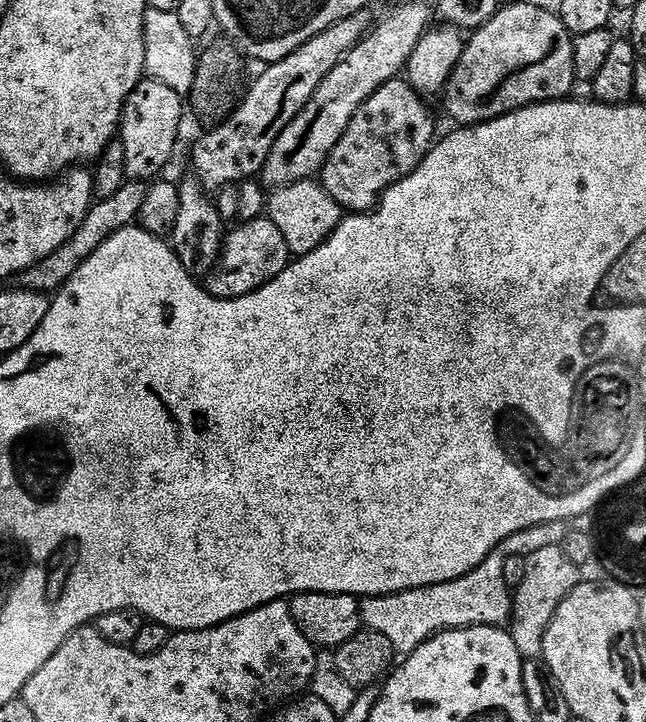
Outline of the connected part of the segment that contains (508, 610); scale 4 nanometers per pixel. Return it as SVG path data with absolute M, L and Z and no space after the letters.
M493 554L484 559L484 563L464 576L457 576L429 582L423 586L408 586L398 592L377 595L369 604L365 603L362 608L362 620L369 629L382 632L390 638L393 649L397 653L407 654L413 652L418 646L435 636L436 633L446 628L454 628L473 623L477 618L484 622L504 622L512 615L512 596L510 595L510 584L504 581L504 560L500 554Z

